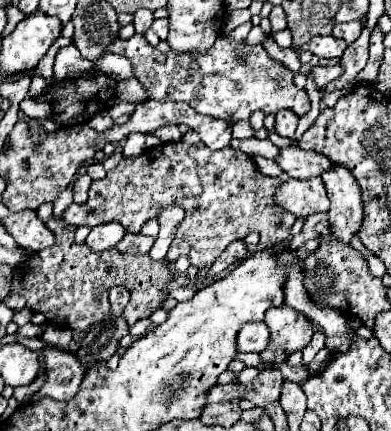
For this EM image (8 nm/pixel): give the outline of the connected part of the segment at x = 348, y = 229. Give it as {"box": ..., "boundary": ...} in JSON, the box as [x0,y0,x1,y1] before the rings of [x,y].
{"box":[321,165,363,245],"boundary":[[[335,165],[333,171],[325,171],[321,179],[331,199],[331,209],[327,211],[331,233],[335,235],[335,239],[349,245],[363,223],[361,189],[355,177],[345,167],[339,165]]]}

